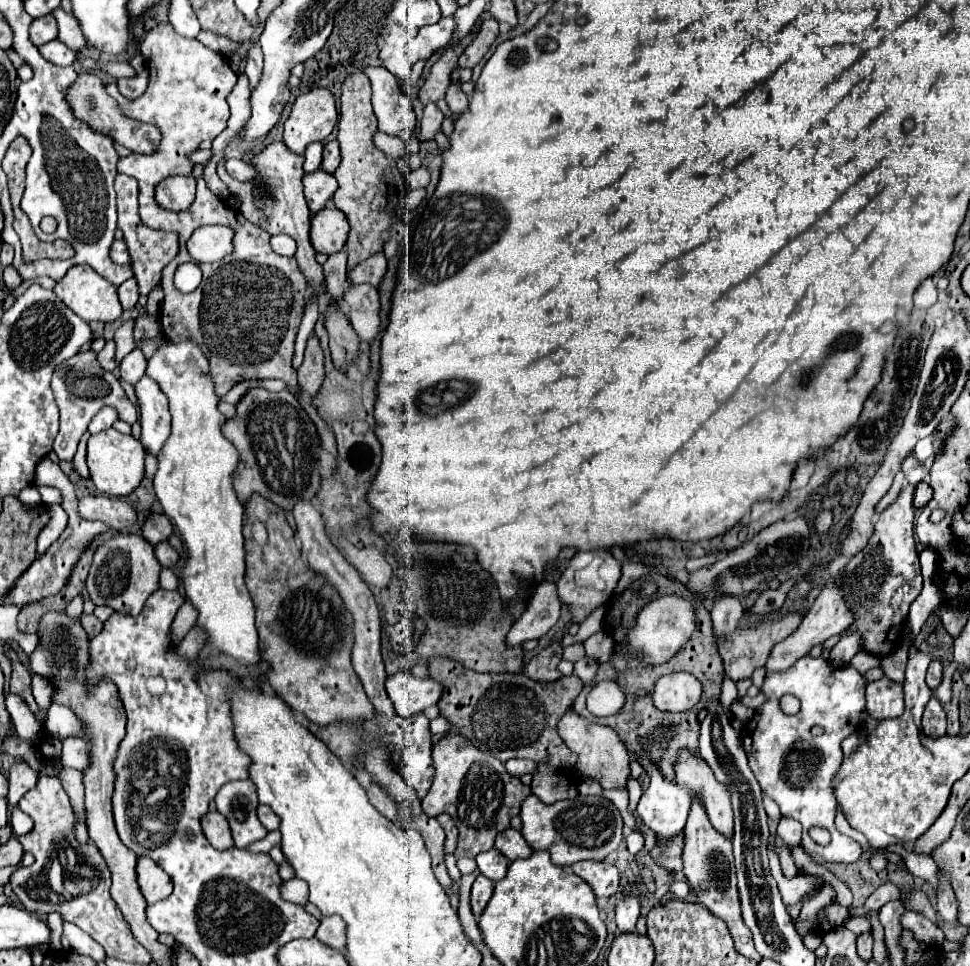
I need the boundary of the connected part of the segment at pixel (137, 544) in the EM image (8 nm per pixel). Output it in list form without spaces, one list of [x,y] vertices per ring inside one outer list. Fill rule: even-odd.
[[[118,533],[112,539],[98,545],[86,577],[86,591],[94,605],[108,605],[114,611],[138,615],[146,599],[160,587],[160,569],[162,567],[154,557],[154,547],[144,537],[134,533]]]

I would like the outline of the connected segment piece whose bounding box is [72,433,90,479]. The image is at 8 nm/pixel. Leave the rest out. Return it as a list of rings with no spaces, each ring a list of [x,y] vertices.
[[[84,433],[84,435],[82,435],[82,439],[80,439],[80,443],[78,443],[78,451],[76,451],[74,459],[72,459],[74,471],[76,471],[82,479],[88,477],[88,467],[86,467],[86,441],[88,441],[88,437],[90,437],[90,433]]]

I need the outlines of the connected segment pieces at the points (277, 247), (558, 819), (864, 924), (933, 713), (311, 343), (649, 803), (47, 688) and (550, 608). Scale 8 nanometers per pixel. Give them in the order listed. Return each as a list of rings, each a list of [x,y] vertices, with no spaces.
[[[274,235],[270,239],[270,245],[280,255],[294,255],[294,251],[296,251],[296,243],[294,243],[294,239],[290,239],[290,235]]]
[[[530,795],[522,803],[522,835],[528,845],[536,851],[548,851],[552,855],[552,863],[564,867],[582,859],[606,859],[622,839],[622,817],[616,805],[602,795],[578,795],[574,799],[556,801],[554,805],[546,805],[538,801],[538,797]]]
[[[852,917],[852,919],[848,919],[848,921],[846,921],[846,927],[848,927],[852,933],[856,933],[856,935],[860,935],[860,933],[864,933],[864,931],[870,931],[870,923],[868,923],[868,919],[864,919],[864,917]]]
[[[932,697],[924,709],[922,727],[924,727],[924,733],[930,737],[946,735],[946,711],[936,697]]]
[[[316,337],[308,339],[304,363],[298,369],[298,385],[304,393],[316,395],[324,381],[324,355]]]
[[[636,757],[636,759],[650,775],[650,787],[642,793],[636,809],[638,817],[658,837],[666,837],[666,839],[676,837],[682,831],[688,817],[690,793],[666,781],[650,759],[646,757]]]
[[[32,675],[32,695],[34,695],[36,703],[38,703],[44,711],[50,707],[50,701],[52,701],[54,691],[56,691],[56,687],[54,687],[54,683],[52,683],[48,677]]]
[[[542,583],[528,599],[528,607],[522,617],[512,625],[506,635],[508,647],[518,647],[528,639],[540,639],[546,635],[560,617],[560,599],[554,583]]]

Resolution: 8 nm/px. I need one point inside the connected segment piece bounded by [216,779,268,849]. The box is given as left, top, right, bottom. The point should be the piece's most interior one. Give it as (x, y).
(237, 801)

